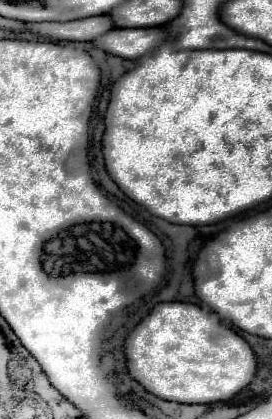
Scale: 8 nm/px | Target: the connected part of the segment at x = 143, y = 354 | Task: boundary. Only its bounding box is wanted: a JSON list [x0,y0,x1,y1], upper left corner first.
[126,303,256,403]

